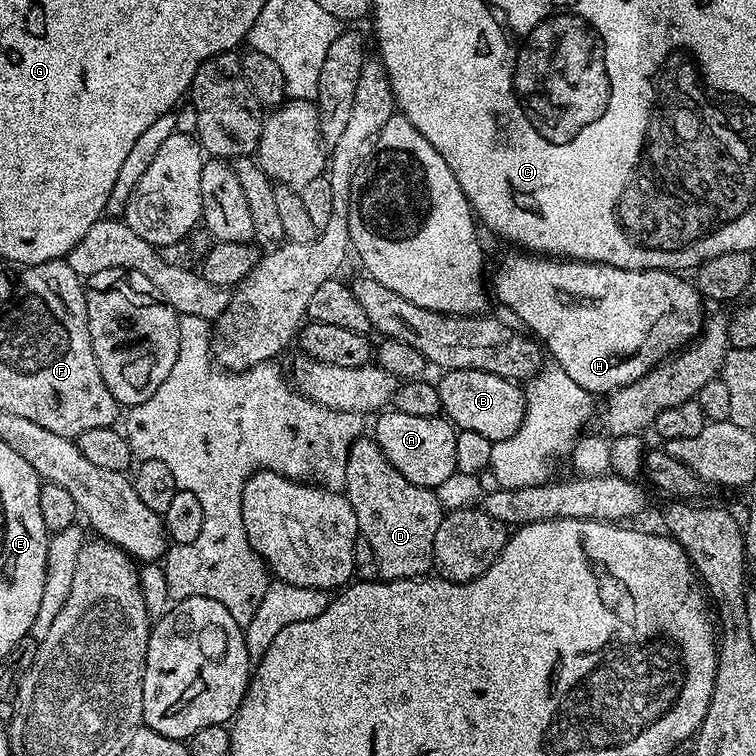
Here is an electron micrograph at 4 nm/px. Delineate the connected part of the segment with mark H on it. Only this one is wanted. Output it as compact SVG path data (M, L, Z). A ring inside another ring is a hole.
M512 250L509 256L501 258L496 277L493 280L491 277L490 284L496 287L497 298L525 324L523 327L543 345L547 355L566 370L582 390L611 394L633 384L700 335L706 319L706 311L700 305L700 291L691 279L683 280L680 276L683 275L662 268L622 270L609 264L545 258Z

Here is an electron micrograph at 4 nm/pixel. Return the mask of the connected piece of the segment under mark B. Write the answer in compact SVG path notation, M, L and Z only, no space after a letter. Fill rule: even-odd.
M486 370L445 371L441 376L436 384L438 398L442 398L440 411L459 431L474 430L474 434L483 434L495 442L510 438L522 426L527 401L517 381L486 374Z

